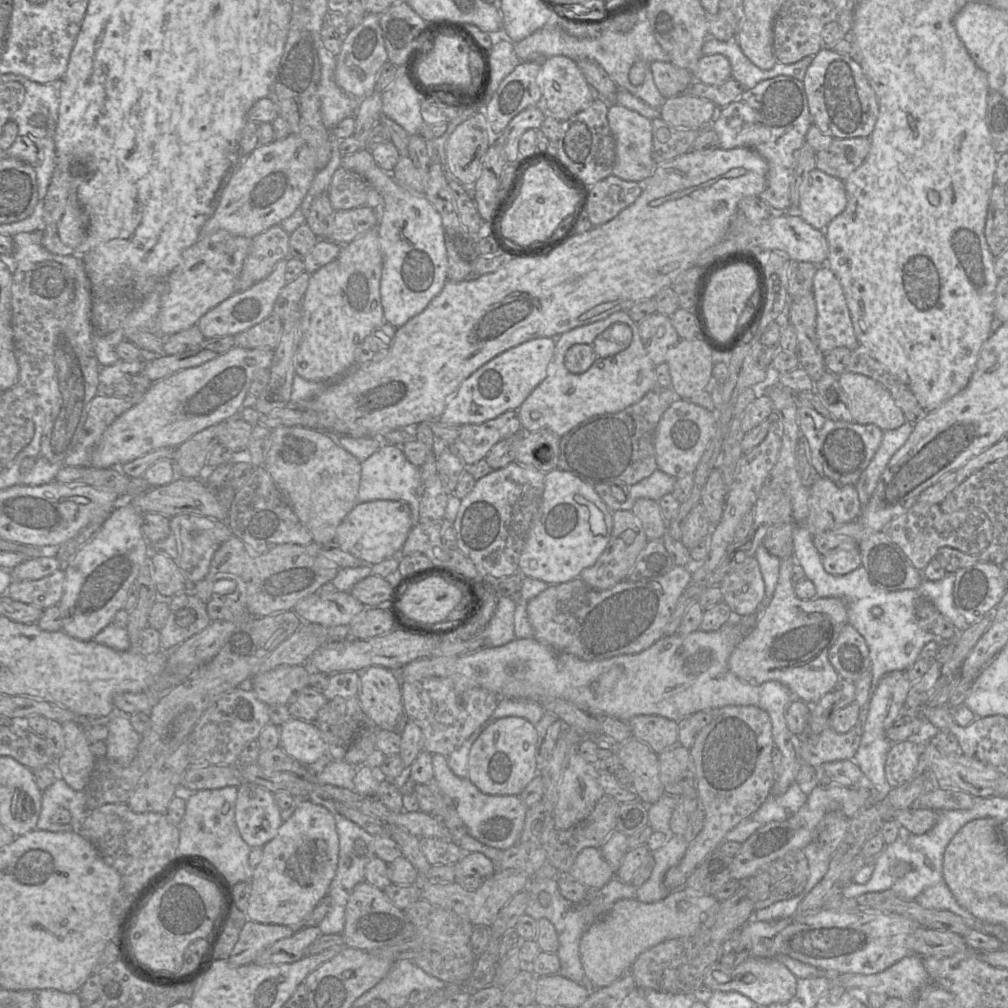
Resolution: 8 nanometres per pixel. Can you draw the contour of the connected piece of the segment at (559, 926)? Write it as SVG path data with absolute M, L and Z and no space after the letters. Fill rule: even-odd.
M533 876L525 890L529 893L529 901L525 914L536 921L541 918L546 918L555 927L559 941L559 947L556 952L561 965L559 974L578 983L586 983L585 971L582 966L579 951L583 934L593 924L597 917L606 914L617 901L622 899L636 899L636 888L630 883L623 883L616 877L600 889L589 889L585 901L580 904L573 903L561 895L557 879L540 879ZM542 892L548 893L551 897L548 906L542 906L538 899L538 897L540 897L538 895Z

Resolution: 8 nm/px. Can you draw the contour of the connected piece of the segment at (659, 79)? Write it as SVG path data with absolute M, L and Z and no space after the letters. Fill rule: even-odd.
M653 61L649 66L654 82L664 98L685 93L695 81L690 71L677 67L671 62Z

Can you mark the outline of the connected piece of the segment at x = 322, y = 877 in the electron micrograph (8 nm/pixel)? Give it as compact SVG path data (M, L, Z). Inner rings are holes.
M309 798L297 799L292 816L282 823L277 835L262 847L263 858L253 869L251 894L245 911L248 920L261 924L297 927L309 917L327 895L335 877L339 859L339 837L336 822L329 810L311 803Z

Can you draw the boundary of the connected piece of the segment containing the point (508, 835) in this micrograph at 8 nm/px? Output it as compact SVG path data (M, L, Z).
M432 754L433 782L448 796L464 823L467 833L481 843L500 850L515 846L524 828L528 807L518 795L489 795L480 791L468 778L456 776L448 765L447 757Z

